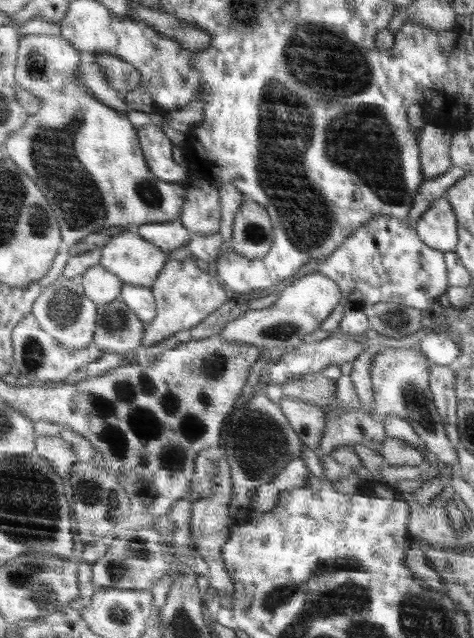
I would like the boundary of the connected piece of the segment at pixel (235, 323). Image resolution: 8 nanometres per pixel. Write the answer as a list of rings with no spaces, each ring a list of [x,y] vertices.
[[[309,270],[285,285],[280,290],[282,293],[279,293],[278,300],[270,307],[260,311],[245,311],[240,317],[225,324],[219,335],[222,339],[241,341],[258,347],[292,350],[300,344],[304,335],[316,331],[318,323],[332,313],[342,297],[340,290],[334,280]]]

